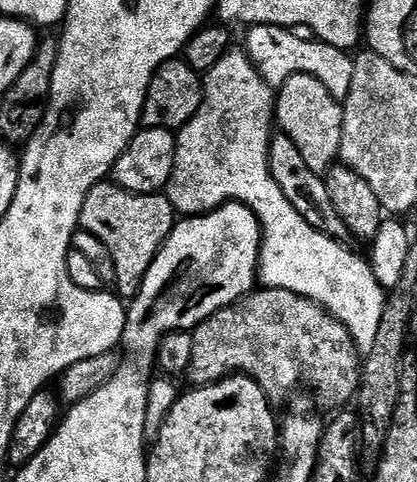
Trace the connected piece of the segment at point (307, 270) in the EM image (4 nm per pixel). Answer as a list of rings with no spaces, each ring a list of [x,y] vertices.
[[[231,51],[224,55],[224,59],[220,59],[220,63],[216,63],[216,67],[212,67],[212,71],[204,74],[202,83],[202,102],[200,109],[196,111],[196,115],[192,115],[192,119],[182,129],[177,130],[178,146],[176,147],[176,159],[174,160],[174,173],[170,176],[170,184],[166,186],[164,193],[169,197],[175,214],[185,215],[188,217],[196,217],[199,213],[210,213],[214,209],[218,209],[221,205],[227,205],[229,201],[239,201],[241,205],[247,205],[254,212],[256,219],[262,225],[262,246],[258,252],[258,285],[264,289],[283,289],[284,291],[292,291],[296,295],[300,295],[304,299],[312,299],[312,303],[316,303],[320,307],[327,309],[330,314],[348,329],[348,335],[352,335],[352,339],[359,354],[364,355],[371,350],[375,342],[376,334],[379,332],[380,319],[383,318],[387,290],[377,282],[376,275],[373,274],[373,267],[365,256],[353,253],[348,246],[339,238],[329,237],[320,231],[316,231],[316,227],[312,227],[312,223],[308,223],[308,219],[304,219],[304,215],[300,215],[300,211],[296,211],[296,207],[292,207],[292,203],[288,203],[288,199],[284,195],[284,191],[280,191],[280,183],[276,183],[276,179],[272,179],[272,171],[270,170],[270,139],[272,130],[276,125],[276,93],[270,87],[268,82],[261,77],[260,71],[253,64],[250,56],[245,51]]]

